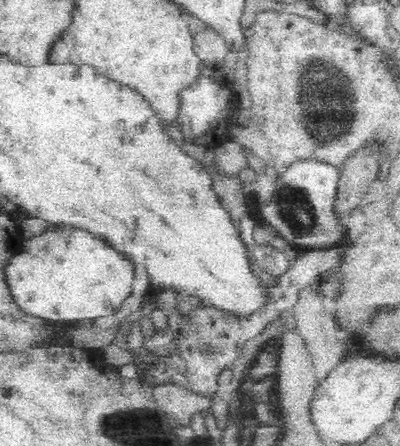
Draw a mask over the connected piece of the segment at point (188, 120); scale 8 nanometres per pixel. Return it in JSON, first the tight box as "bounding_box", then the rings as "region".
{"bounding_box":[175,75,234,144],"region":[[[200,75],[194,84],[188,88],[178,92],[178,116],[175,121],[181,127],[183,142],[194,144],[210,144],[210,142],[202,142],[206,134],[214,131],[220,124],[220,119],[225,116],[229,109],[230,95],[234,93],[230,90],[230,83],[214,78],[214,76]]]}

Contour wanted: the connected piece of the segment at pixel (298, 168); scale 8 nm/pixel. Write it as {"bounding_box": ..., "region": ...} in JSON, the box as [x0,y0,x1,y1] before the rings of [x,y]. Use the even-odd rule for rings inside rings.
{"bounding_box":[260,160,350,251],"region":[[[316,160],[294,162],[292,166],[286,168],[286,172],[280,170],[271,201],[260,208],[262,224],[267,226],[271,233],[286,239],[292,249],[306,246],[313,251],[340,245],[338,242],[342,238],[348,239],[350,233],[347,226],[340,222],[340,216],[334,208],[338,180],[340,180],[338,168]]]}

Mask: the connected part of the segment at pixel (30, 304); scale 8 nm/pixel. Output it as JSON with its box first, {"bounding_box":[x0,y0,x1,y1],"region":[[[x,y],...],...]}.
{"bounding_box":[6,226,135,325],"region":[[[56,226],[56,228],[50,228],[50,232],[44,232],[42,236],[34,236],[34,240],[25,239],[26,244],[22,244],[22,252],[15,254],[6,265],[6,275],[9,289],[11,290],[14,301],[17,305],[28,314],[32,316],[42,316],[46,320],[56,321],[62,325],[62,322],[67,323],[78,323],[80,320],[90,319],[93,321],[100,316],[108,316],[108,314],[115,314],[120,310],[122,302],[131,295],[131,286],[135,277],[135,264],[130,262],[128,256],[124,256],[122,252],[110,248],[100,236],[94,236],[86,230],[80,230],[80,228],[70,228],[70,226]]]}

